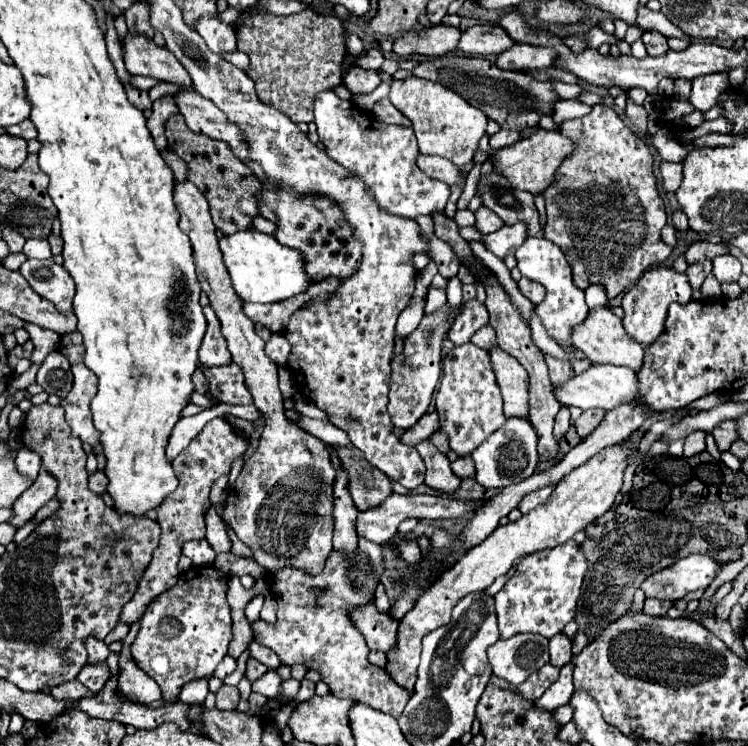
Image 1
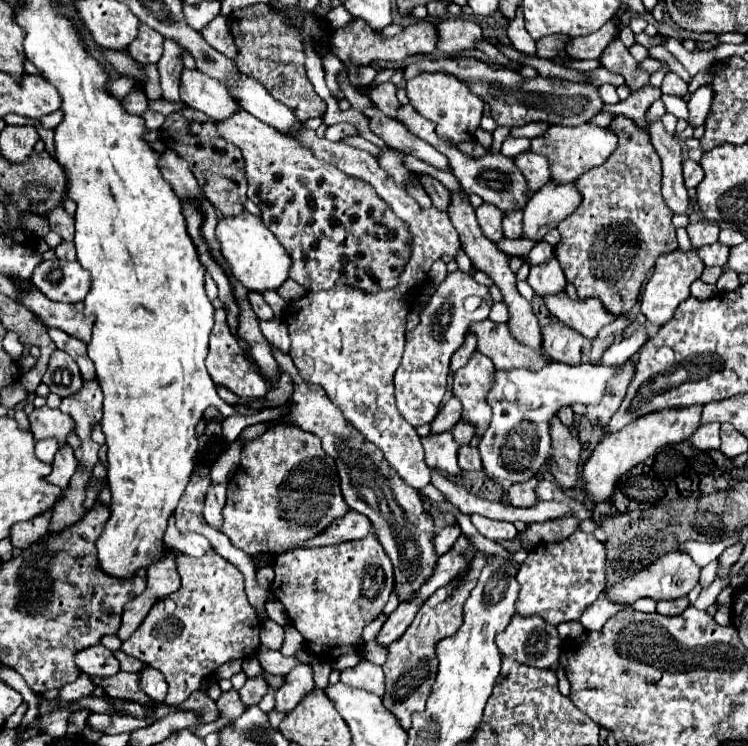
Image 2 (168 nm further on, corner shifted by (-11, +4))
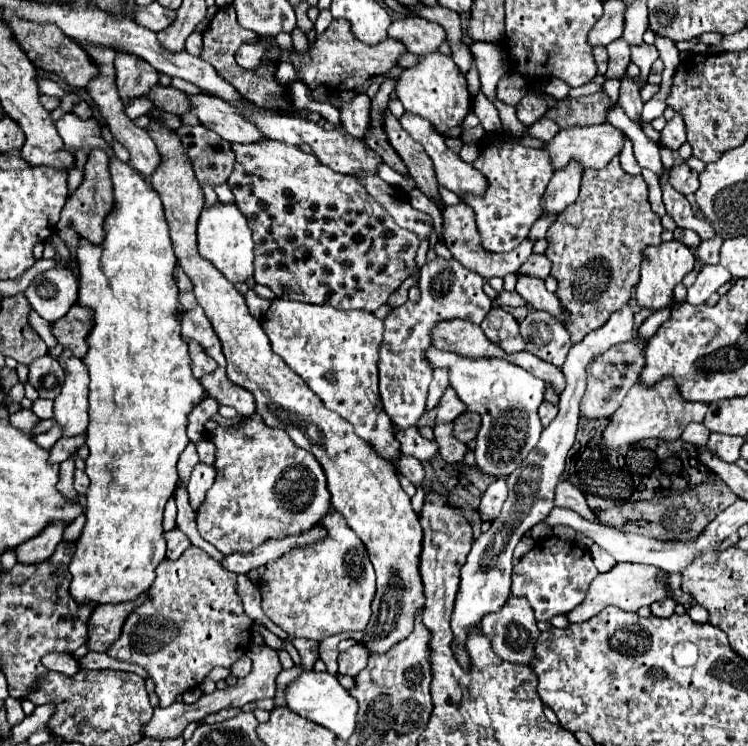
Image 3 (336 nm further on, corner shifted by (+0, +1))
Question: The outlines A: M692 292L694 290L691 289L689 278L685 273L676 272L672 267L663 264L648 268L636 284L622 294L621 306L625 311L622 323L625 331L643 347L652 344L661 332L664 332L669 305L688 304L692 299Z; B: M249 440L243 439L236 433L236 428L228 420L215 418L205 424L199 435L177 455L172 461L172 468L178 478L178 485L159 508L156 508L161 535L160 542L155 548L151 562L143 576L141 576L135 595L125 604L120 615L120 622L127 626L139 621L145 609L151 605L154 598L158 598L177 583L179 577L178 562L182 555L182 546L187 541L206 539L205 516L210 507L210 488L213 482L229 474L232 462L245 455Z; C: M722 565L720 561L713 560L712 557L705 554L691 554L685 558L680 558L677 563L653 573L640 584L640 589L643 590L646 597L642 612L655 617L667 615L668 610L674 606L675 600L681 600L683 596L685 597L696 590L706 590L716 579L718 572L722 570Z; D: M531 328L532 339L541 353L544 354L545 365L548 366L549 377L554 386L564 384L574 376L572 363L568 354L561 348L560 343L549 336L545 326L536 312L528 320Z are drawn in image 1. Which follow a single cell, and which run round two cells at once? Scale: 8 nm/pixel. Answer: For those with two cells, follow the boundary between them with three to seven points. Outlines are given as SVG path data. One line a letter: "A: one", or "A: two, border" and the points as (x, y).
A: one
B: one
C: two, border (646, 597), (665, 599), (672, 603)
D: two, border (544, 354), (547, 353), (570, 361)

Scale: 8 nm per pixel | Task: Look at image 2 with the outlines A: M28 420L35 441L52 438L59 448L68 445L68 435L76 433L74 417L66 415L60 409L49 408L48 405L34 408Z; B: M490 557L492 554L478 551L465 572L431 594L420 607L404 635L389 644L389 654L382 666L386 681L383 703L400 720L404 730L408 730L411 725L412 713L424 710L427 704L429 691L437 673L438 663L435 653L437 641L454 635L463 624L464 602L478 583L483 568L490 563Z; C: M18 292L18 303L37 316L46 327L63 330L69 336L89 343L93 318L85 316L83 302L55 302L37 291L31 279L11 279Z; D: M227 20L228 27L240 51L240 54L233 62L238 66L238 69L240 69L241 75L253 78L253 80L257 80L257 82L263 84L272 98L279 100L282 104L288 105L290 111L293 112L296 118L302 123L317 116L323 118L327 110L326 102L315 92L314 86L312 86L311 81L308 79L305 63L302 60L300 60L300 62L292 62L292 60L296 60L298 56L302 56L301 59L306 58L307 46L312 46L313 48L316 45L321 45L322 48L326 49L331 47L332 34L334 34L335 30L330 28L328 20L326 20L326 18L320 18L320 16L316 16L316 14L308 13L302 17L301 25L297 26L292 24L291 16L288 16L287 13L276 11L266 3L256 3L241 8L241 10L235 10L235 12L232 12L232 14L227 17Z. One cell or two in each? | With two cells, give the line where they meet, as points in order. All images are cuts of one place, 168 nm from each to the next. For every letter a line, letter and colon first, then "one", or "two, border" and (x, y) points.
A: one
B: one
C: one
D: one

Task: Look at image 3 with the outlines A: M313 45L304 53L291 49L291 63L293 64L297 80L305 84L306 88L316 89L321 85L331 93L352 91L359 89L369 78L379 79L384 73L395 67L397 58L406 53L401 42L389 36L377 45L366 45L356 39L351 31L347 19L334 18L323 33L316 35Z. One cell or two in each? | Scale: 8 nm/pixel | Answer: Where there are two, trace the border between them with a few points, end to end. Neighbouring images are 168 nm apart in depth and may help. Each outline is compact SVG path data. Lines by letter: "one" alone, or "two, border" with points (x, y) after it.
A: one

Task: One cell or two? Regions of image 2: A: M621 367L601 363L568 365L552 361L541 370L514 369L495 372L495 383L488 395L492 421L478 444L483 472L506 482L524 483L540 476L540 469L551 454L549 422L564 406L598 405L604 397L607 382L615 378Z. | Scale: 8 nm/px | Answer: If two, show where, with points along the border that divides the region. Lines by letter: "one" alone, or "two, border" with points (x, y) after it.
A: one

